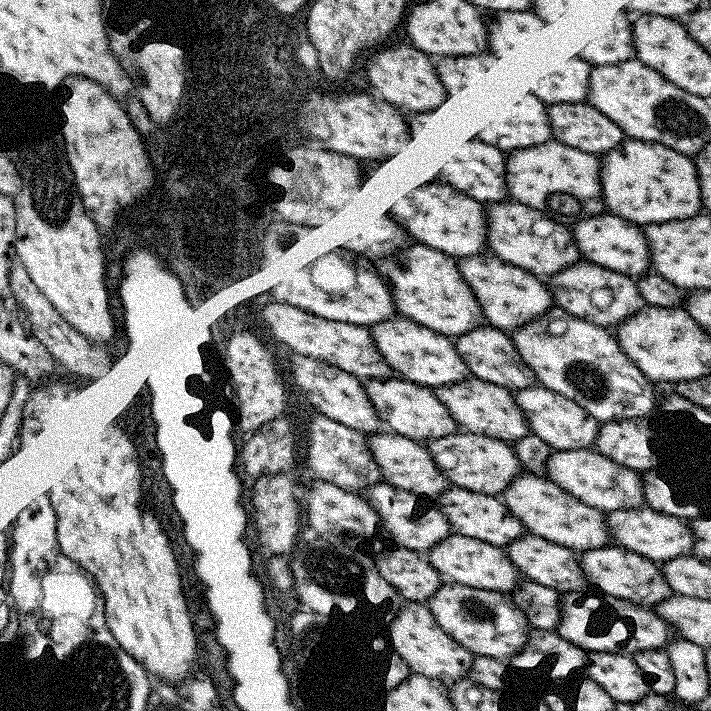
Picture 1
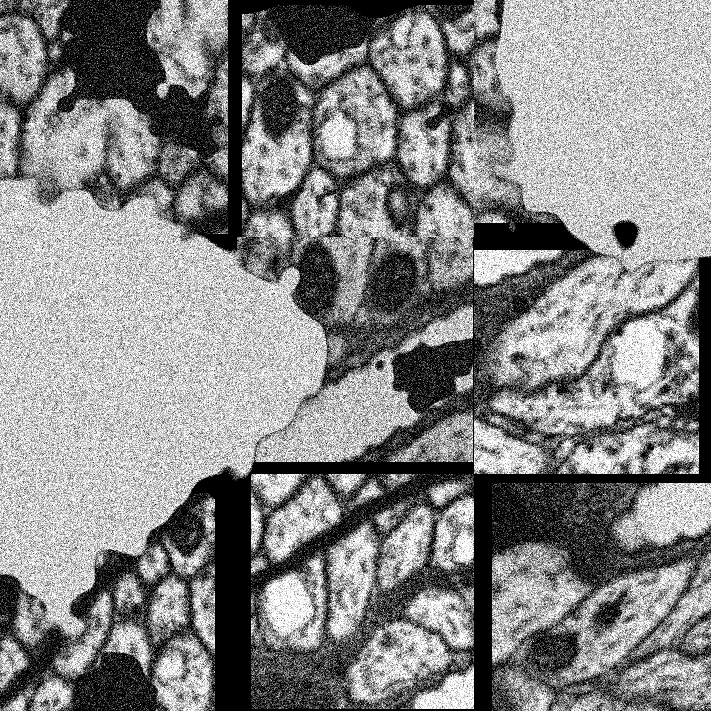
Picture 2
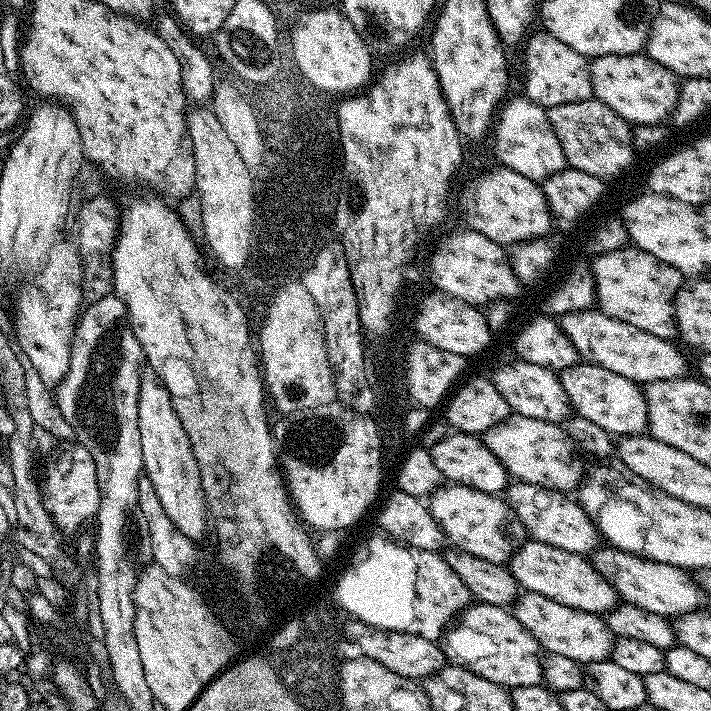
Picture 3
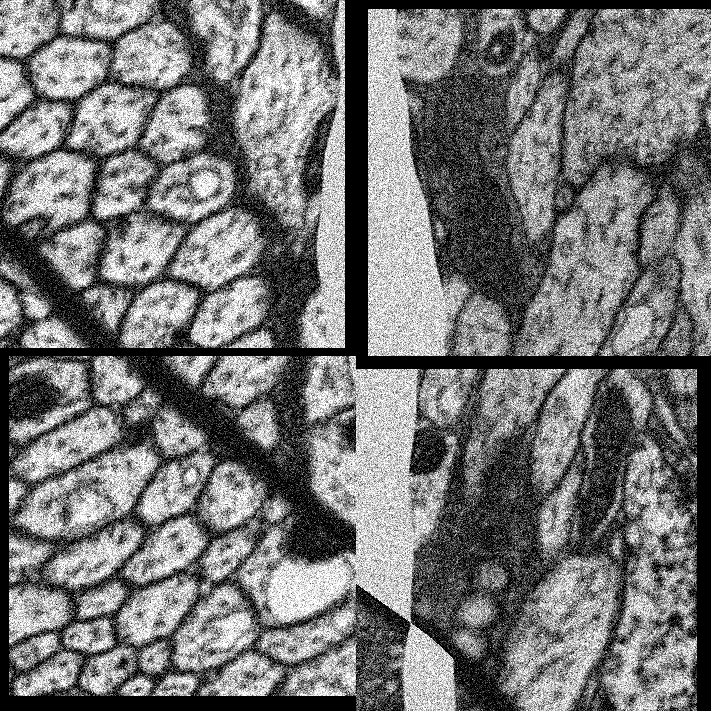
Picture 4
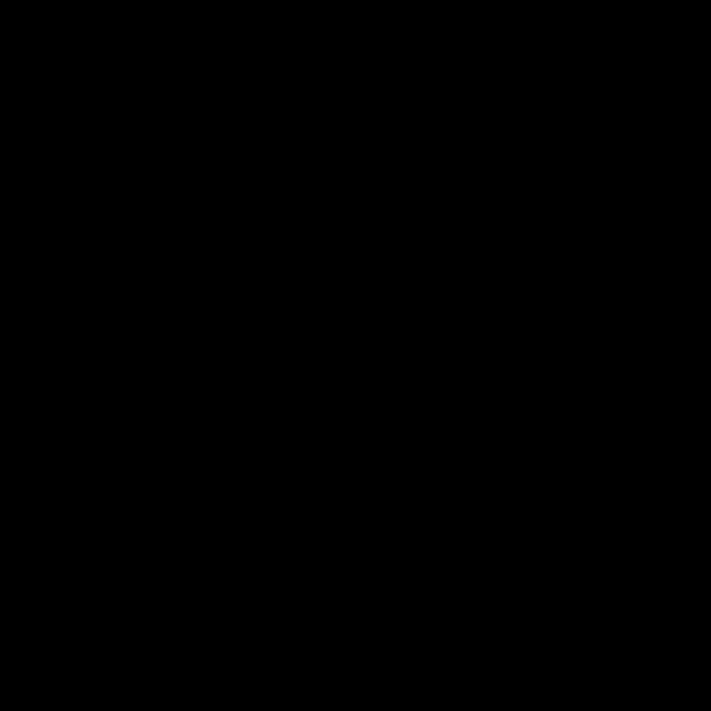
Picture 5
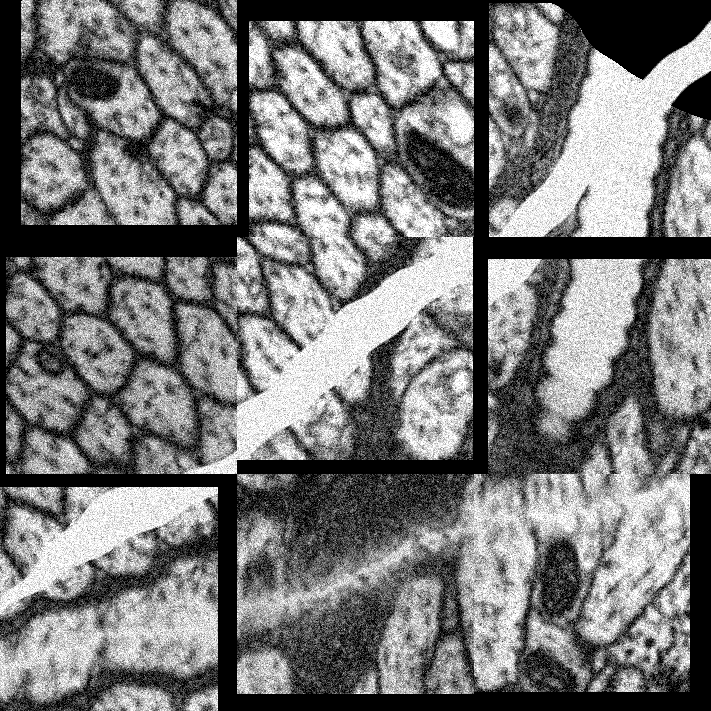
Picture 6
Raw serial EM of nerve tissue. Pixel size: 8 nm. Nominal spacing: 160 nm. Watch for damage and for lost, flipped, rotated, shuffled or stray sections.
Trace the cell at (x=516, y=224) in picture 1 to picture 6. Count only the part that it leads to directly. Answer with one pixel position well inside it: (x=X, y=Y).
(x=104, y=359)

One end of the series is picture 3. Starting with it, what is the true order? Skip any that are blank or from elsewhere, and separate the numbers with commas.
3, 4, 6, 2, 1

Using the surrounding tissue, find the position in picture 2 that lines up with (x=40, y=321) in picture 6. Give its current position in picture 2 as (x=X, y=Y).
(x=422, y=139)

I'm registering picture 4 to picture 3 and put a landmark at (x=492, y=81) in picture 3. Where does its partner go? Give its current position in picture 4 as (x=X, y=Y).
(x=201, y=71)

